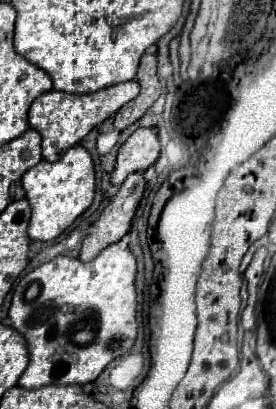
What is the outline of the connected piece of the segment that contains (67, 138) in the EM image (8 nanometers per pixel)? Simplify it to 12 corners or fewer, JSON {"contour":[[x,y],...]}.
{"contour":[[136,80],[98,92],[44,92],[28,122],[56,162],[134,100]]}

